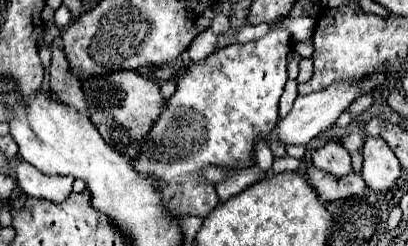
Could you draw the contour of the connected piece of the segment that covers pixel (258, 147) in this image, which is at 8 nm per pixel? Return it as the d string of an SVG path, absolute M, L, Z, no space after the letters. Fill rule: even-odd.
M257 140L257 144L255 144L255 164L261 170L271 170L273 152L269 148L269 140Z

